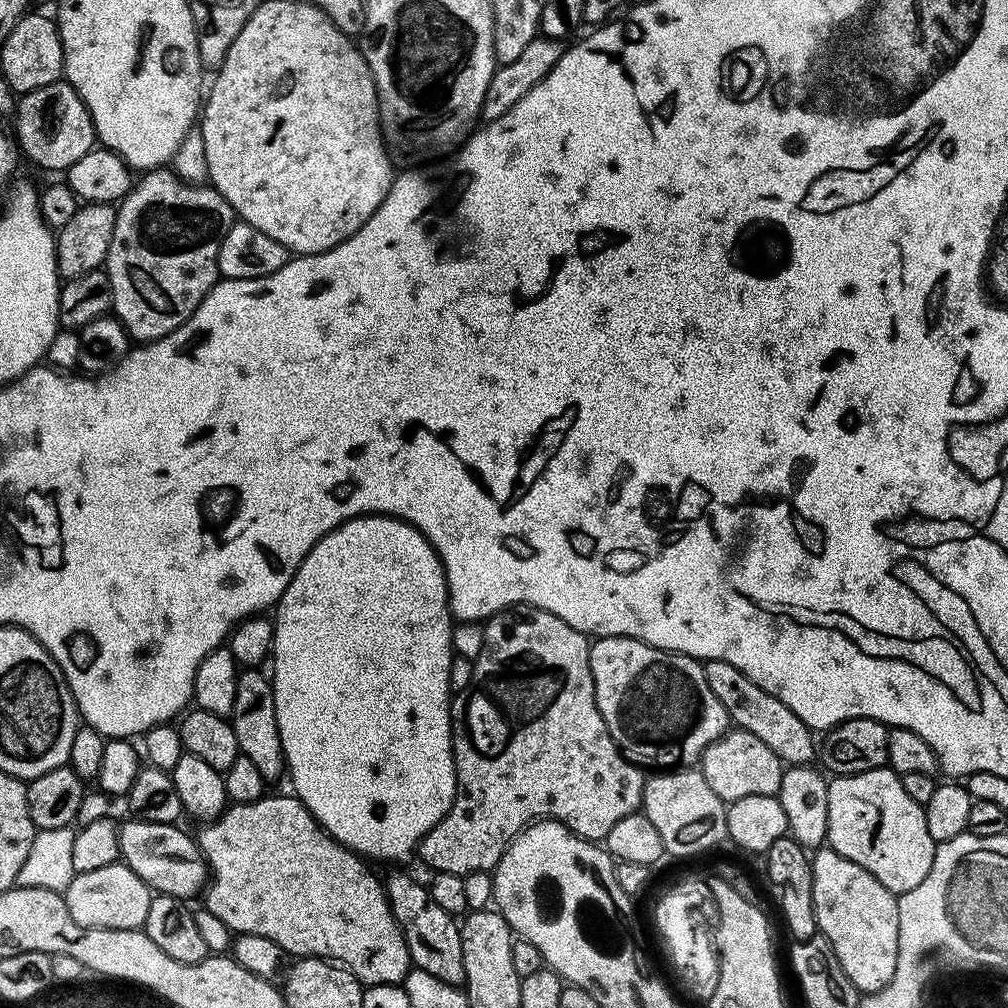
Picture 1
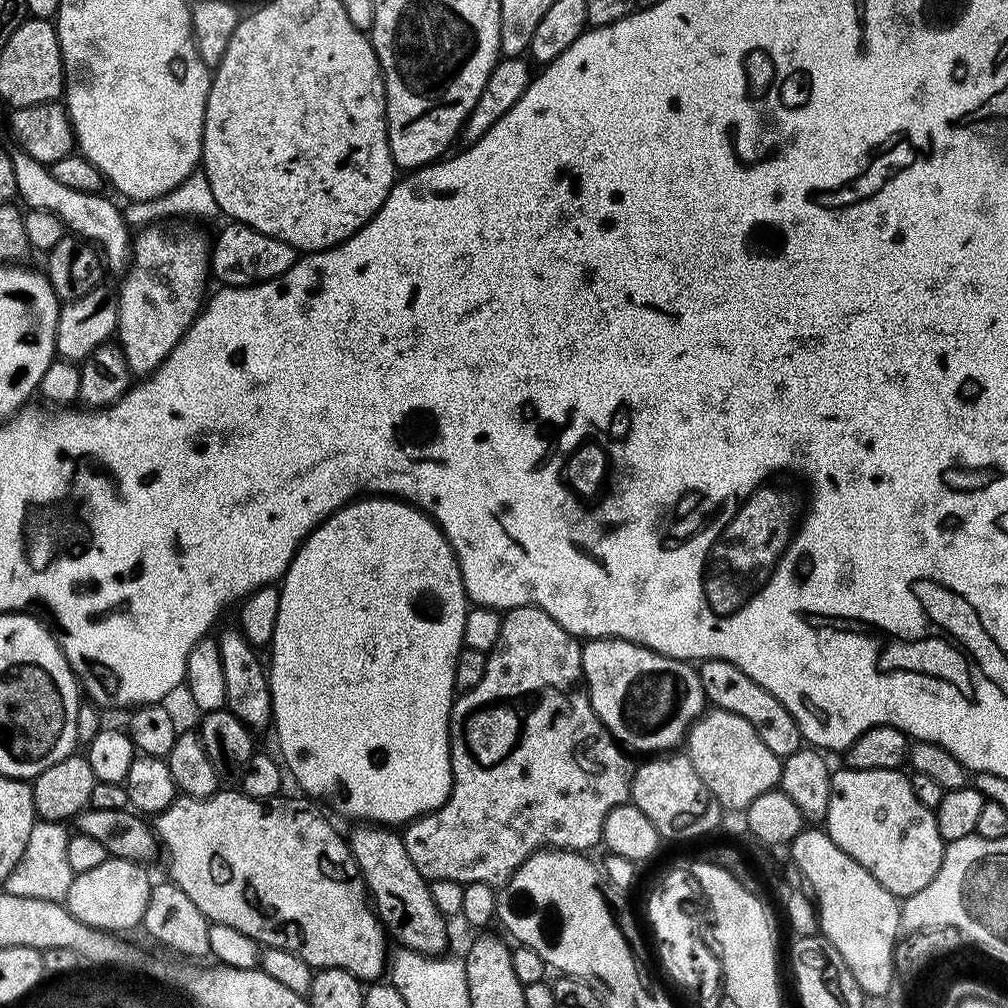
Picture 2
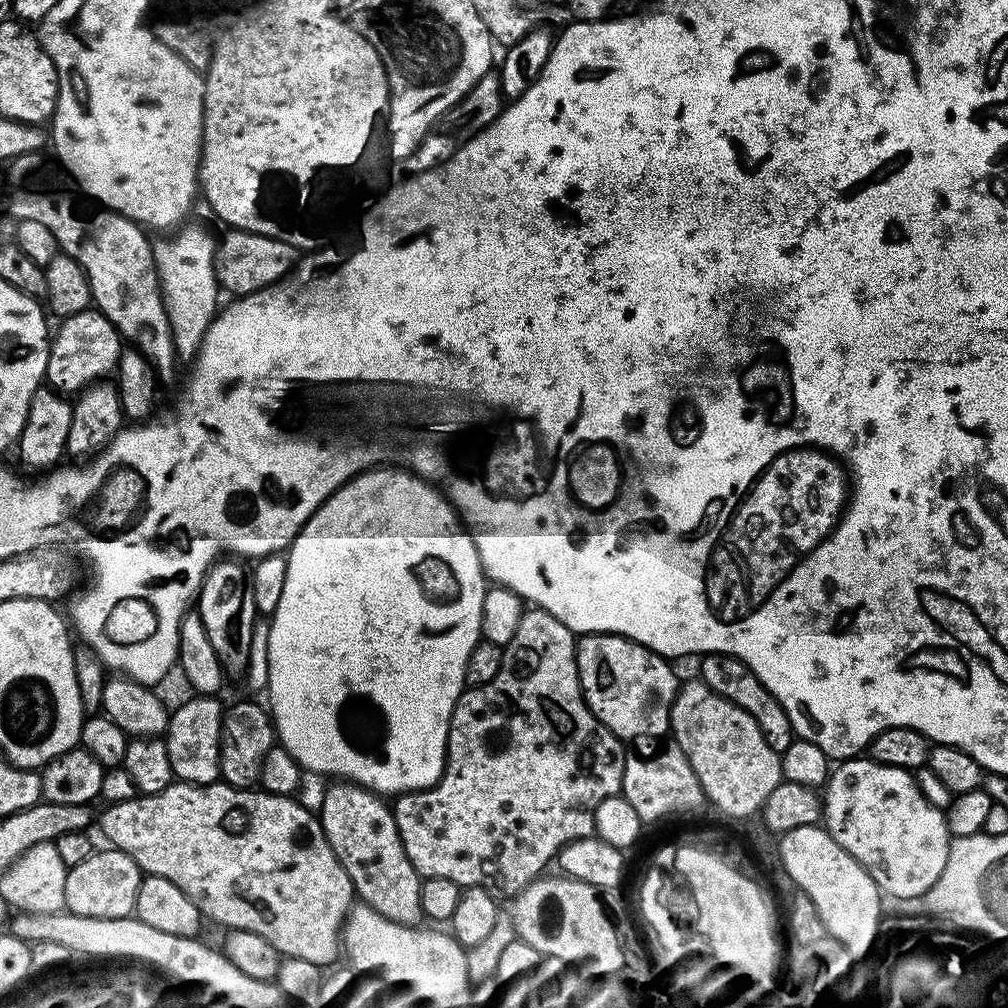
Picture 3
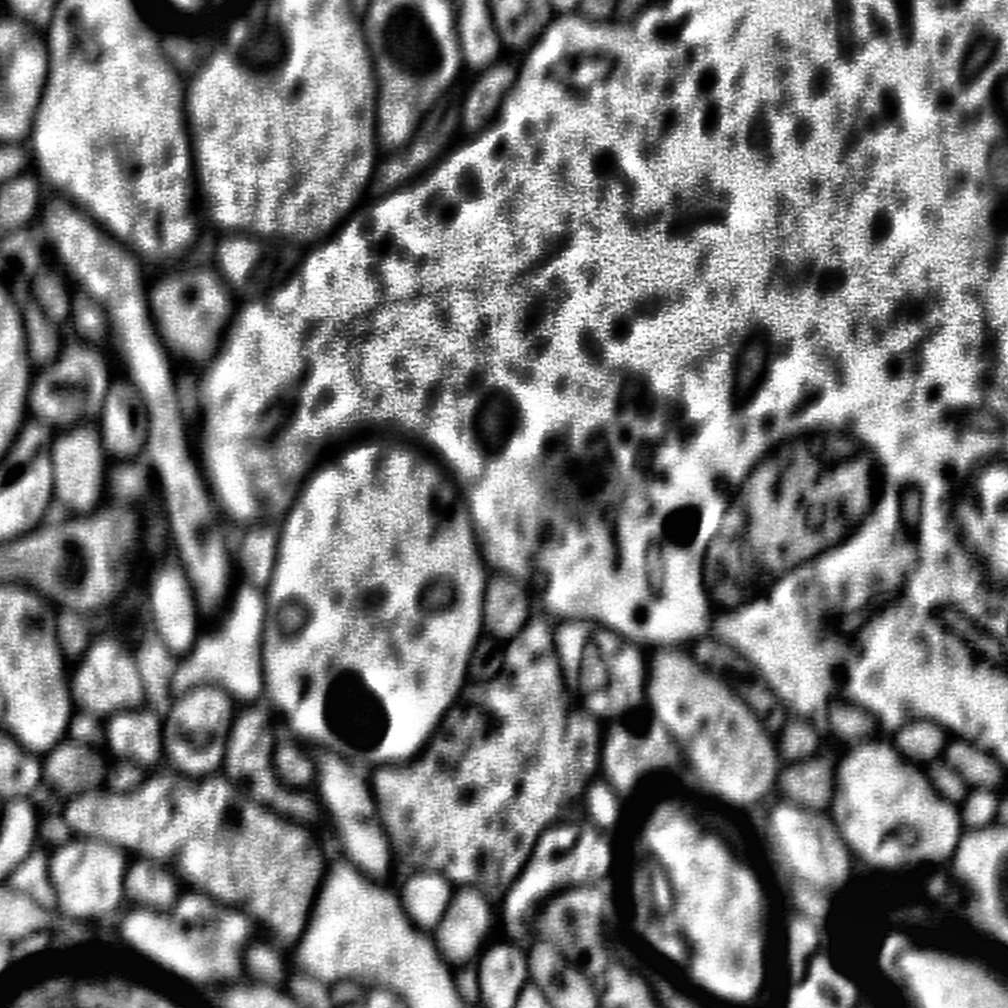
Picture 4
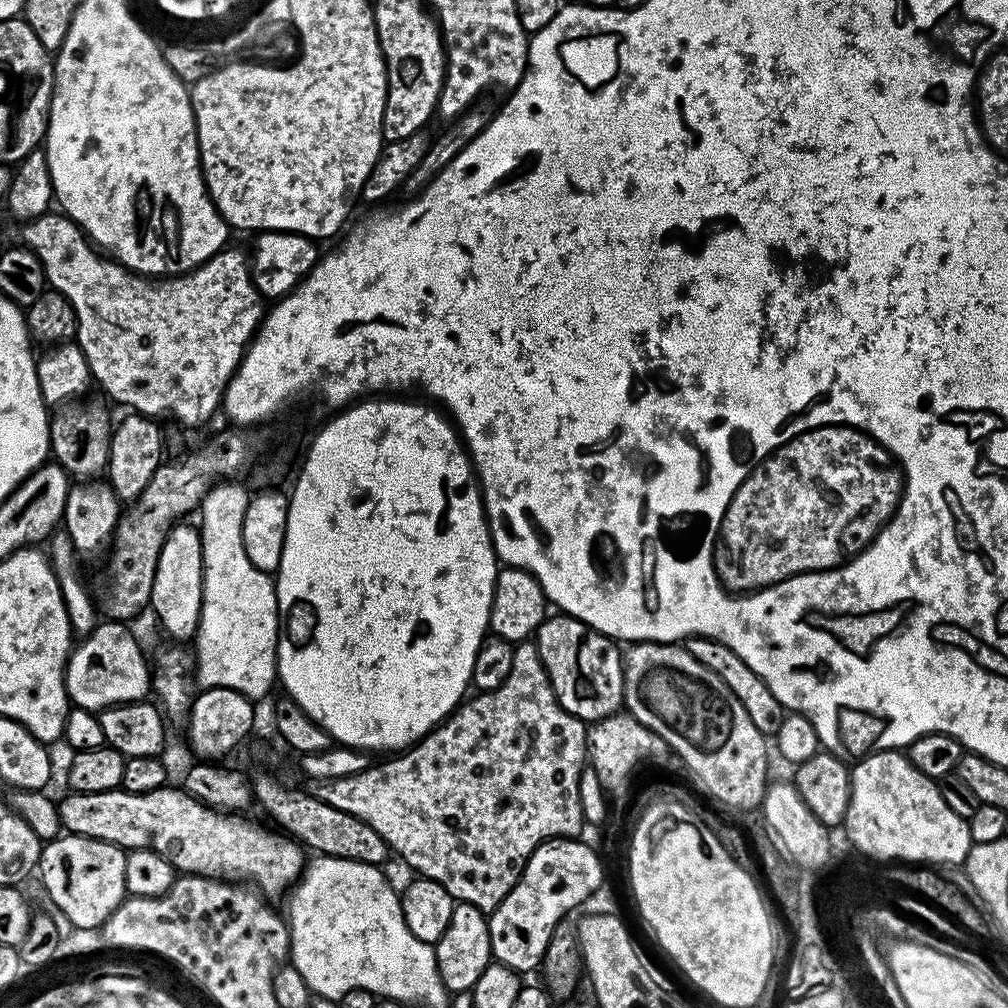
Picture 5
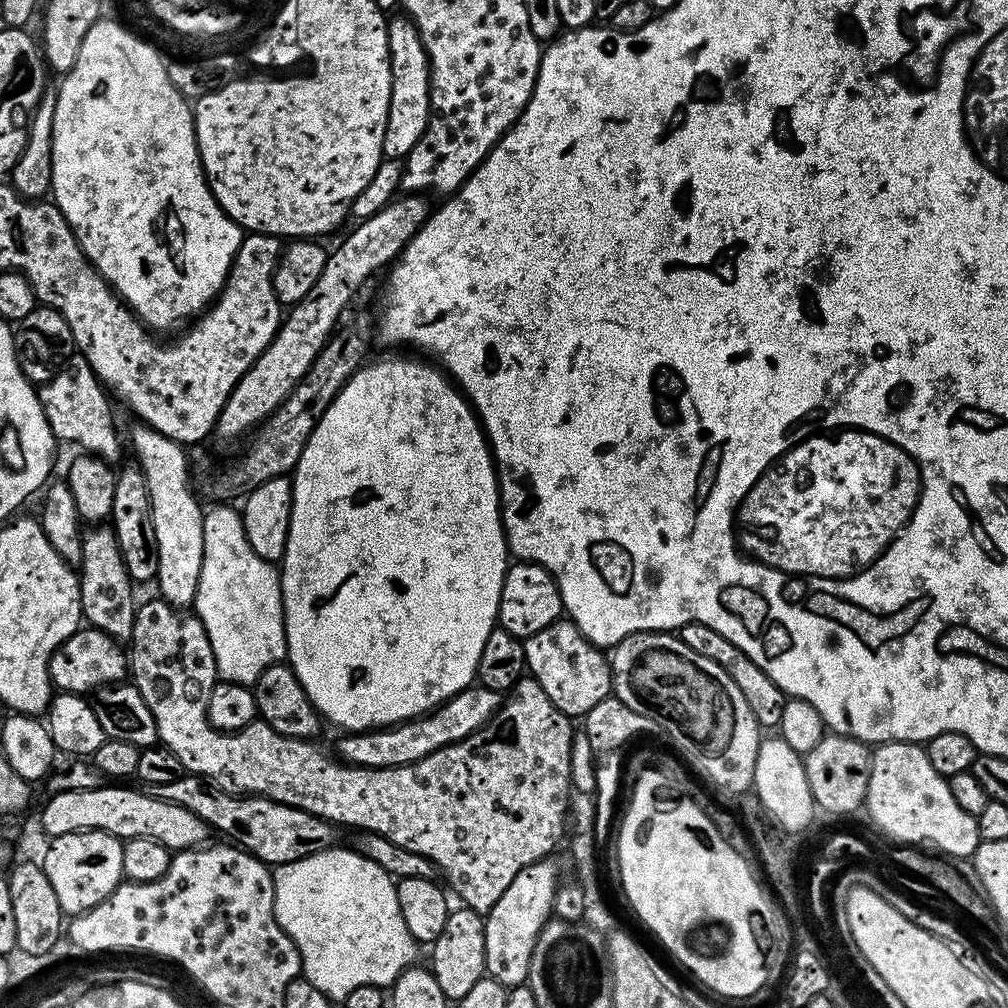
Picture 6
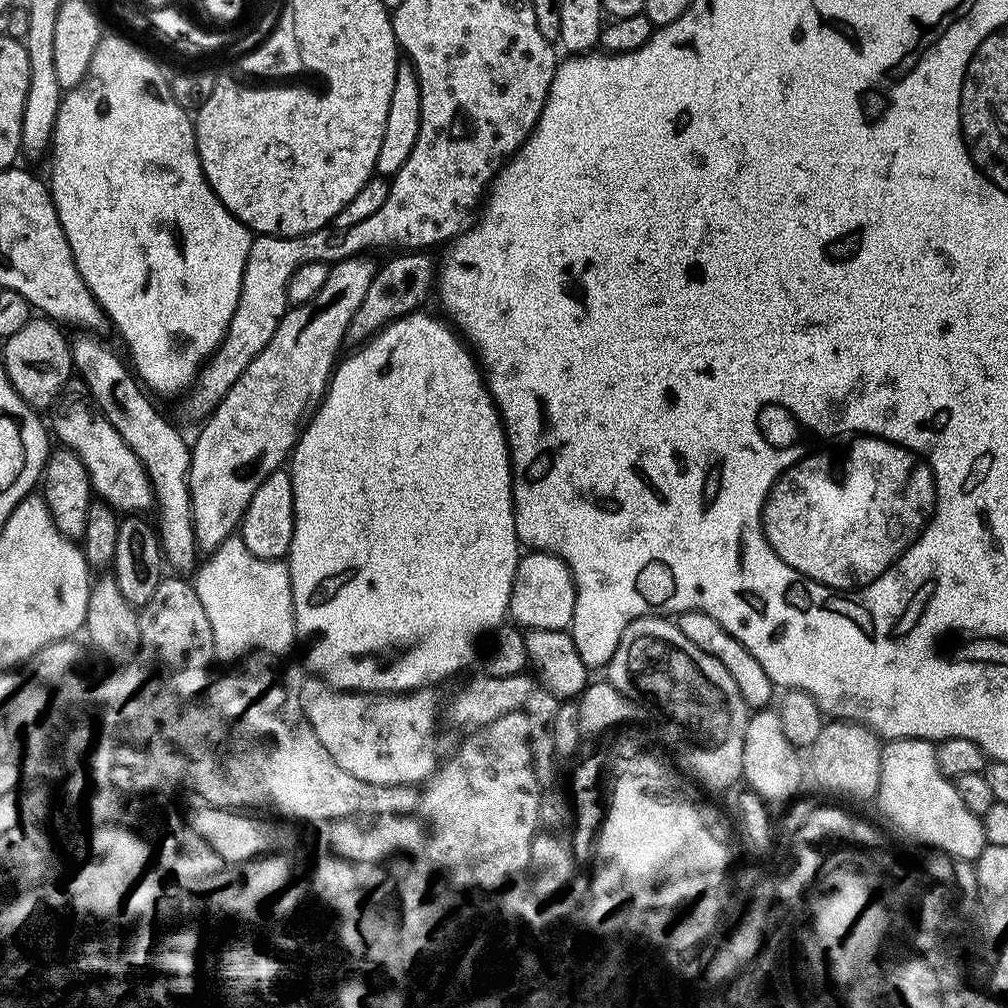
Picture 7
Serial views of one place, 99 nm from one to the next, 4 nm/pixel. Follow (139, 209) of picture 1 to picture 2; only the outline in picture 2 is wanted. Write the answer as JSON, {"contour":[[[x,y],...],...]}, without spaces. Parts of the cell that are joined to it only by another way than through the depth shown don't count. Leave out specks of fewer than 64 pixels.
{"contour":[[[192,218],[148,222],[131,241],[132,265],[124,281],[118,284],[118,343],[133,374],[155,372],[200,314],[200,295],[204,292],[204,283],[210,280],[213,241],[210,232],[208,236],[200,224],[203,223]]]}

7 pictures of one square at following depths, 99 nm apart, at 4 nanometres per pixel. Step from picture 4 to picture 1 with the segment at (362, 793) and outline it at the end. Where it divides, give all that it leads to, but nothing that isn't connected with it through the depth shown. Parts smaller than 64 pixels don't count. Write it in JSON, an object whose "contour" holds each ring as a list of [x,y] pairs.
{"contour":[[[396,872],[386,880],[386,891],[388,905],[391,906],[396,921],[400,923],[413,965],[426,974],[434,974],[434,978],[442,982],[463,985],[465,978],[460,924],[449,912],[444,912],[438,902],[432,900],[432,895],[423,883],[419,884],[414,877],[407,876],[404,872]]]}

